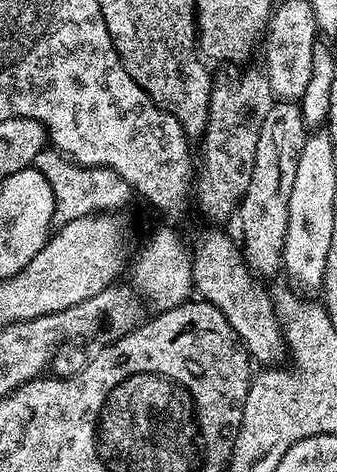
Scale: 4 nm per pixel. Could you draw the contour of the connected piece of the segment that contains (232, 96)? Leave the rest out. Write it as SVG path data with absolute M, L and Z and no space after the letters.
M245 66L240 69L238 76L229 76L225 81L214 83L213 93L209 99L209 117L207 118L207 126L205 132L199 137L199 144L201 144L201 160L199 156L199 171L195 176L195 204L201 207L201 212L209 220L225 220L229 215L238 211L243 194L247 190L247 186L251 186L251 169L255 167L255 145L259 142L259 130L263 126L263 118L267 118L267 110L271 110L271 106L275 103L275 97L271 90L271 82L268 74L265 73L264 67L257 66L257 68L249 68Z

